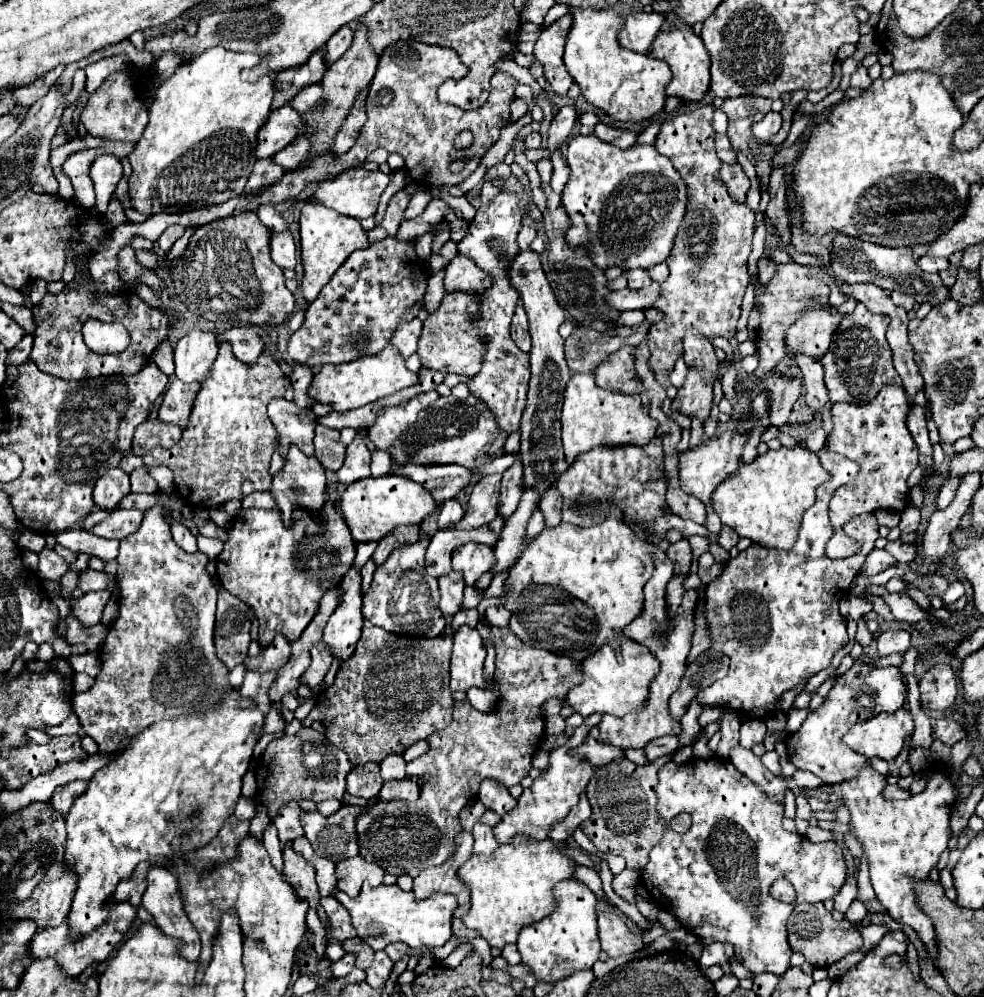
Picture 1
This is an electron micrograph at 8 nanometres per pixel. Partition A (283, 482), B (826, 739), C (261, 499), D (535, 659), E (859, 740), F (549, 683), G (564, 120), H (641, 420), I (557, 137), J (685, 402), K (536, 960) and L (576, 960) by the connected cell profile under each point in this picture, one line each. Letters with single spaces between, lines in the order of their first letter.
A
B
C
D F
E
G I
H
J
K L

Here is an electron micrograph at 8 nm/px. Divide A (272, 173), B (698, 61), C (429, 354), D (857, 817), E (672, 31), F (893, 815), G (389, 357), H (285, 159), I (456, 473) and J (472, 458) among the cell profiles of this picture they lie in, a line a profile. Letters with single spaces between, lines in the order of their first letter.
A
B E
C
D F
G
H
I
J

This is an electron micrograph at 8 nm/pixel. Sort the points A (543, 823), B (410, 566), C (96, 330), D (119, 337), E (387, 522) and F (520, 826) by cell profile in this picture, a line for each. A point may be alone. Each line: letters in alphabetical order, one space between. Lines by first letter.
A F
B
C D
E

